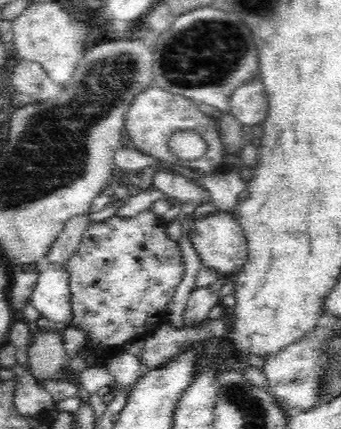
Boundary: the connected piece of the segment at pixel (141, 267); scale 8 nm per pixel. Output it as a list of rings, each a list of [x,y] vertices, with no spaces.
[[[150,208],[135,216],[119,217],[118,215],[114,215],[102,222],[89,222],[84,234],[82,234],[78,250],[67,260],[66,267],[68,274],[70,274],[69,289],[71,292],[72,313],[74,313],[74,318],[71,320],[70,325],[85,332],[87,336],[87,350],[85,352],[92,354],[95,354],[94,350],[100,344],[105,344],[109,347],[123,346],[125,342],[130,340],[144,338],[154,331],[159,324],[165,322],[167,320],[168,302],[172,300],[172,296],[176,292],[176,287],[180,284],[184,274],[184,263],[182,254],[180,253],[180,246],[176,241],[168,238],[168,234],[166,233],[166,218],[156,215],[153,211],[150,211]]]

